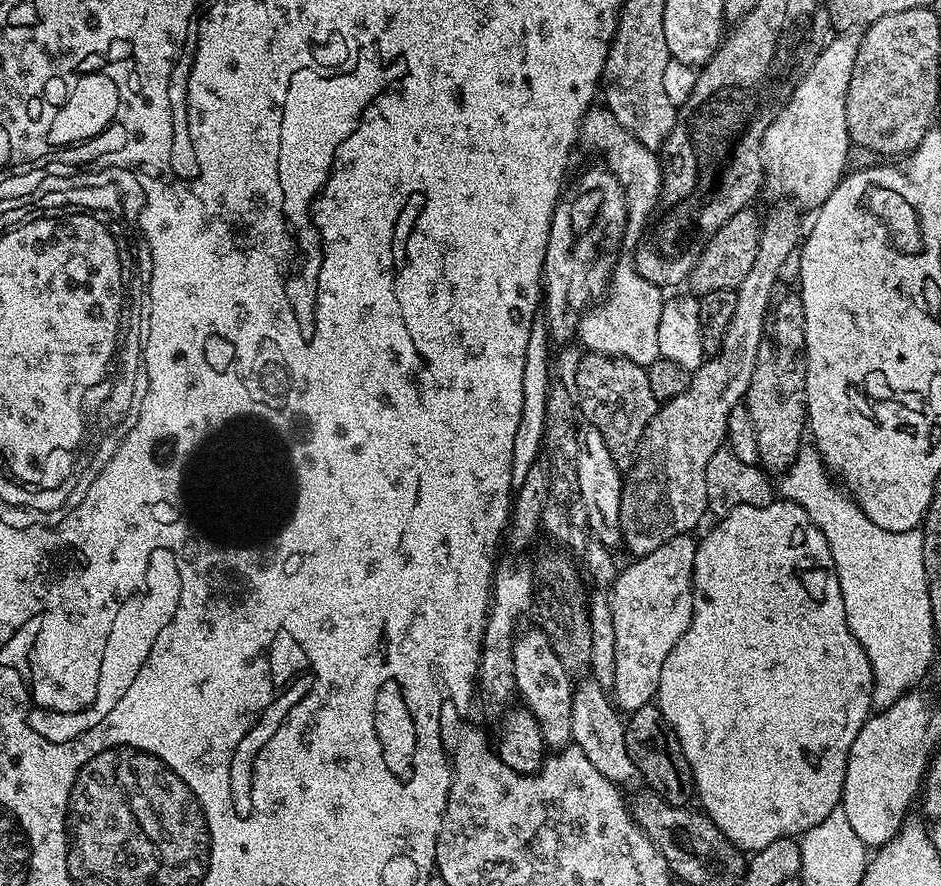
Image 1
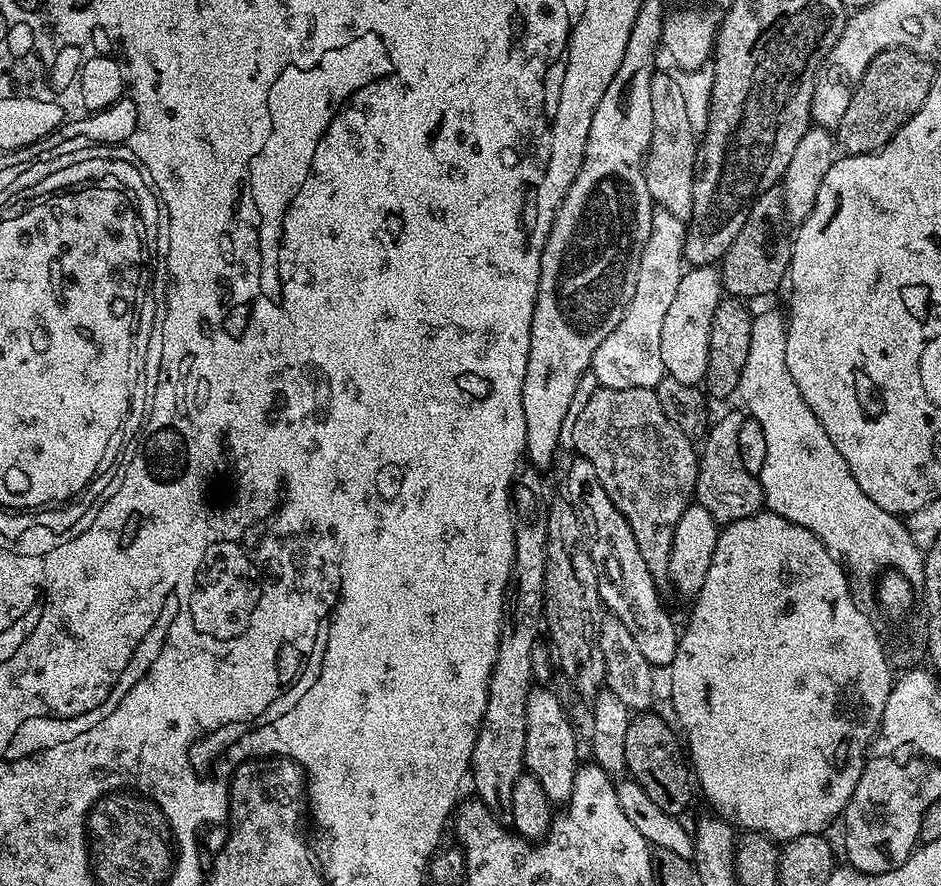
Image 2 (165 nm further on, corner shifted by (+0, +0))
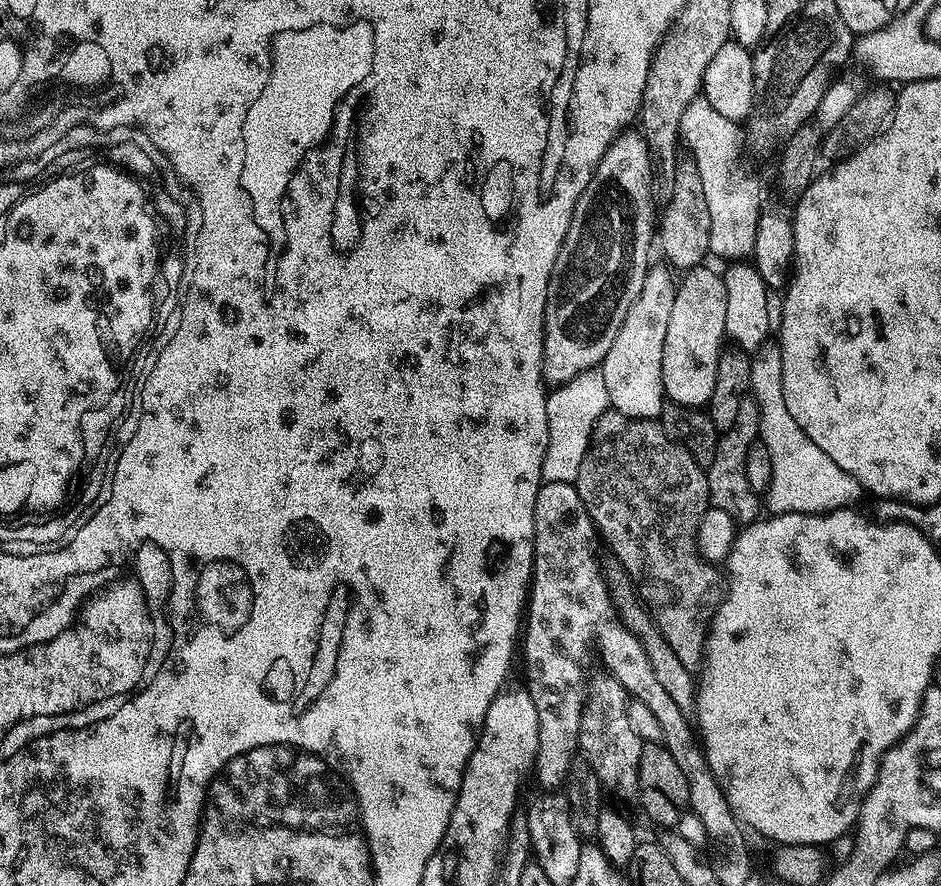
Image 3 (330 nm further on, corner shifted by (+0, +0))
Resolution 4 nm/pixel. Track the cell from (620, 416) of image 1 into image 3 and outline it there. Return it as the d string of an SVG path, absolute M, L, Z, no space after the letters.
M609 410L601 414L594 426L588 449L582 458L582 466L578 469L578 478L574 483L586 510L590 514L592 523L596 525L602 535L603 541L605 538L609 546L612 547L615 559L620 561L624 571L632 577L633 581L638 582L638 595L650 609L650 615L653 622L656 623L656 628L670 642L670 648L674 650L674 654L678 654L678 662L682 662L682 666L686 666L689 670L699 669L704 659L704 644L708 641L708 628L712 625L716 608L726 595L725 581L723 579L720 581L720 572L716 569L719 567L715 563L705 560L696 545L696 535L702 522L702 514L706 514L706 510L710 507L707 471L701 468L699 462L678 441L669 438L659 419L628 417L626 414Z

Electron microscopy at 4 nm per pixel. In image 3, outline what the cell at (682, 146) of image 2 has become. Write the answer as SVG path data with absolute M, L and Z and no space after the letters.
M691 158L681 159L677 163L676 177L667 200L664 213L658 216L658 248L664 251L663 259L678 270L703 265L704 256L709 255L710 211L706 206L705 195L702 194L702 181Z

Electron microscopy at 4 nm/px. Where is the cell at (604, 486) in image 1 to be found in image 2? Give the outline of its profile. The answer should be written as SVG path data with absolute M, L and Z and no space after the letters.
M575 457L568 472L566 493L569 503L585 523L588 531L589 548L596 573L600 579L600 599L603 607L611 615L618 618L638 642L638 649L646 662L653 669L667 669L676 656L678 628L672 625L666 609L660 605L660 596L656 593L657 581L646 570L646 562L642 562L642 550L638 549L624 515L610 501L610 496L598 482L594 474L594 466L580 457Z

